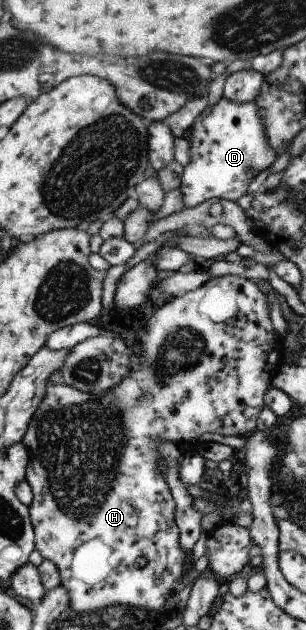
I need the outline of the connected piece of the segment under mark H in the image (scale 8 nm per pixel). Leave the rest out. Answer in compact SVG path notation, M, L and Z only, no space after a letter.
M236 274L221 277L211 277L201 287L187 292L184 296L175 298L165 303L149 318L145 324L145 332L141 341L136 344L139 357L138 366L132 368L130 376L122 379L122 382L112 388L110 392L102 394L90 394L82 392L66 383L48 384L48 390L44 400L40 403L27 433L24 444L30 452L30 462L27 468L28 484L32 487L34 500L29 506L31 519L35 528L35 546L44 559L52 560L57 564L61 572L62 584L68 588L71 608L78 614L85 612L100 612L101 608L112 606L133 606L144 610L156 610L164 612L170 596L174 594L176 584L180 584L180 578L185 579L192 572L190 553L182 548L181 532L177 523L177 504L165 474L162 474L161 460L164 459L158 448L162 442L170 440L182 445L185 451L197 452L204 444L204 434L221 434L222 436L252 435L261 418L262 410L266 405L266 392L270 390L270 384L280 369L286 363L284 346L280 337L274 332L272 320L270 320L270 304L268 296L260 290L258 282L250 276L238 276Z

